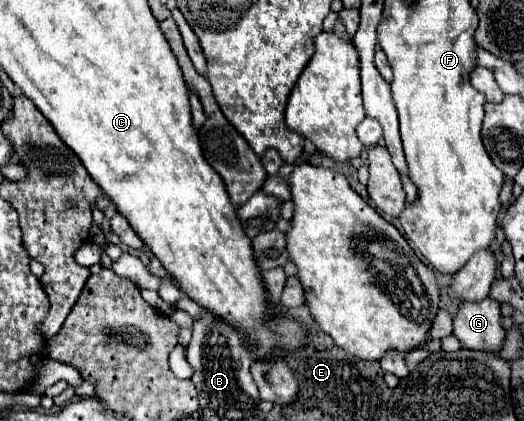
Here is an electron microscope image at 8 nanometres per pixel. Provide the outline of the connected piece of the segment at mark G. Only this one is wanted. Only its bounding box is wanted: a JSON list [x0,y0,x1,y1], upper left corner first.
[453,299,505,355]

